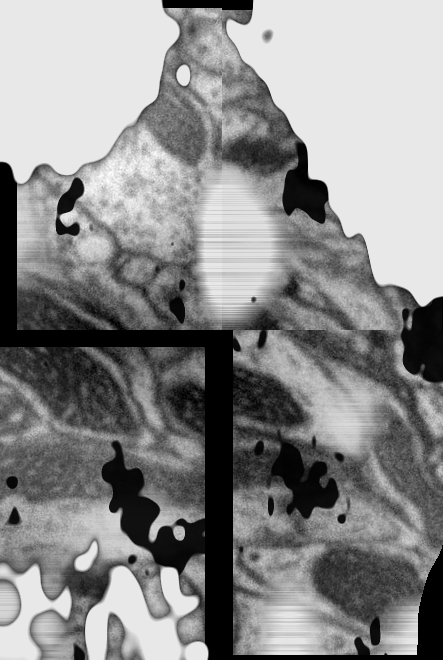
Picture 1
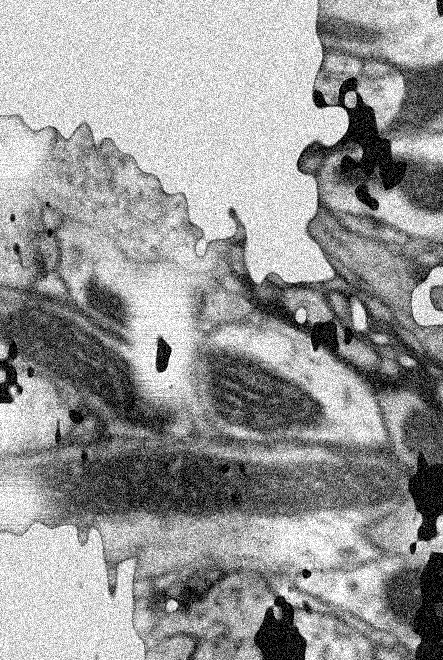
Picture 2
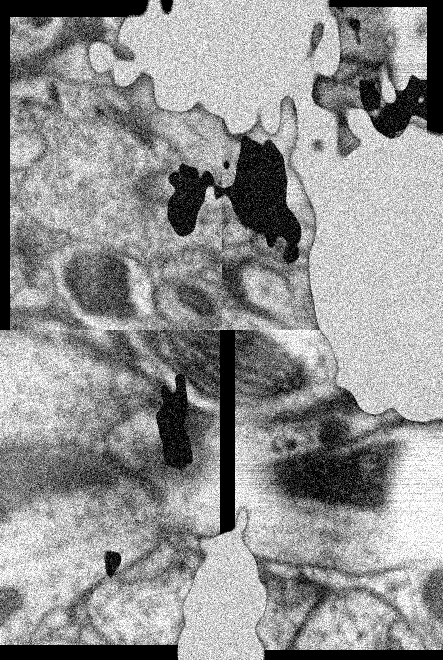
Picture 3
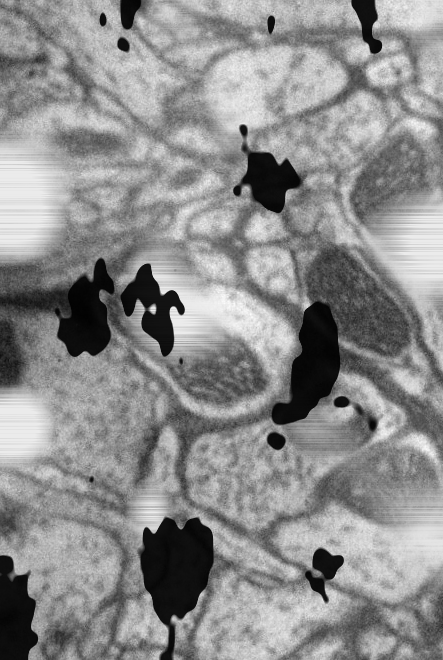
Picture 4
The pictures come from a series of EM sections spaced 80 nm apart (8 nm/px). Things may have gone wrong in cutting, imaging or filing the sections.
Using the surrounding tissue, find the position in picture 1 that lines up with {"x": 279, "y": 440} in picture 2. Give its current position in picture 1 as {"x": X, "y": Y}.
{"x": 243, "y": 419}

